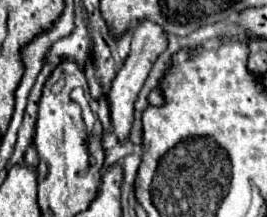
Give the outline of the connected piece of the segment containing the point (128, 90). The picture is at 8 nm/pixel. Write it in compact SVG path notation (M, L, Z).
M143 20L137 24L137 28L133 30L133 42L131 42L131 52L123 64L123 68L117 72L111 92L109 92L109 108L111 108L111 124L113 124L113 132L117 134L117 138L123 142L129 136L131 124L133 124L133 102L137 98L137 94L141 92L147 74L153 66L153 62L157 60L157 56L161 52L165 52L167 48L167 34L163 32L163 28L151 20Z

